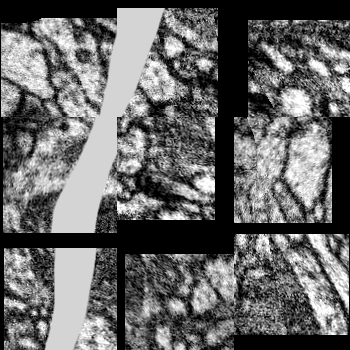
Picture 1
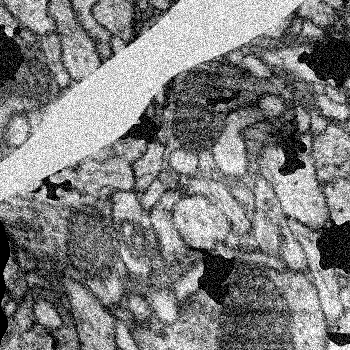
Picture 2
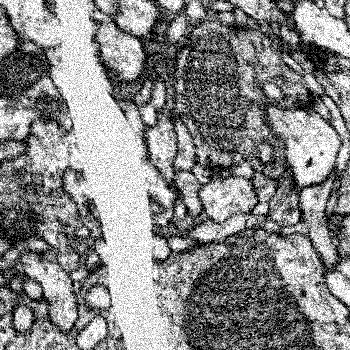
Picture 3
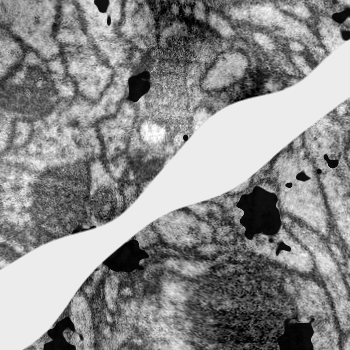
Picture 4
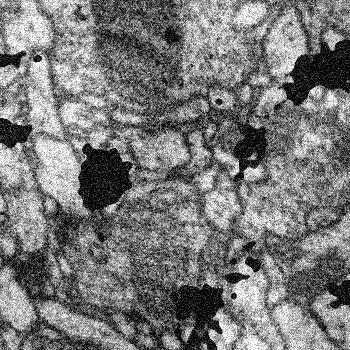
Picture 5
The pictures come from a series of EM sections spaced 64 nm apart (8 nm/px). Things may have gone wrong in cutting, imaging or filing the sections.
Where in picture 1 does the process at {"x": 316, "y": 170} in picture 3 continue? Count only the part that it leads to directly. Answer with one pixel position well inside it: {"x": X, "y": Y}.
{"x": 305, "y": 169}

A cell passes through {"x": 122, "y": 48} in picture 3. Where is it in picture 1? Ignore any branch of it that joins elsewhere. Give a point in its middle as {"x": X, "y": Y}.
{"x": 82, "y": 115}

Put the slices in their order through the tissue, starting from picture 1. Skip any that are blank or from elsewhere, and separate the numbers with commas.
1, 4, 2, 5, 3

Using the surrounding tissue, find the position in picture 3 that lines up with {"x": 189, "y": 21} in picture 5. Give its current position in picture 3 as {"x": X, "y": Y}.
{"x": 179, "y": 329}

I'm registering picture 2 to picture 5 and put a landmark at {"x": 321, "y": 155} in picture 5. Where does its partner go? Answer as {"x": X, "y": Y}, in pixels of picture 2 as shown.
{"x": 46, "y": 215}

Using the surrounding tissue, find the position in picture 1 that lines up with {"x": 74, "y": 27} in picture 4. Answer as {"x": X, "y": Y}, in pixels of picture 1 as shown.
{"x": 62, "y": 70}

